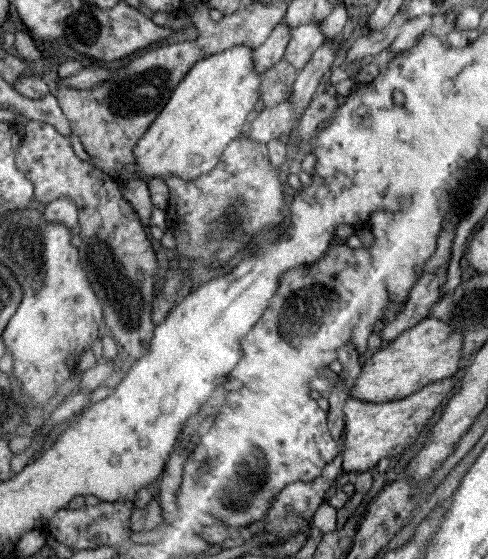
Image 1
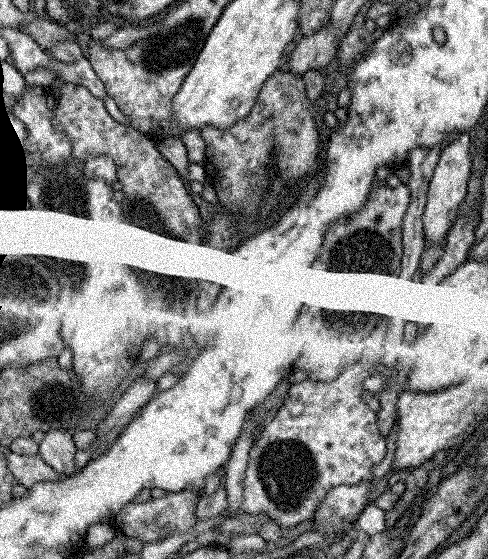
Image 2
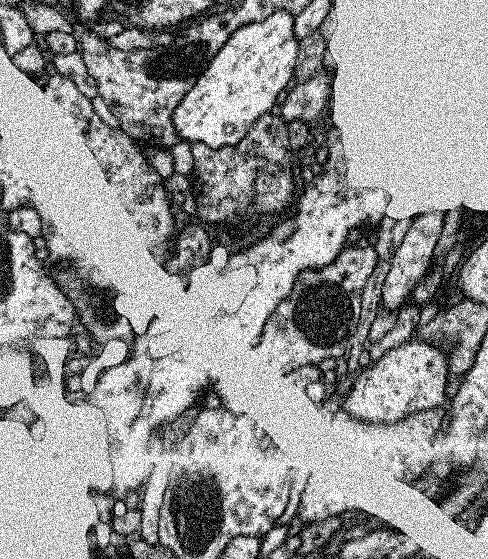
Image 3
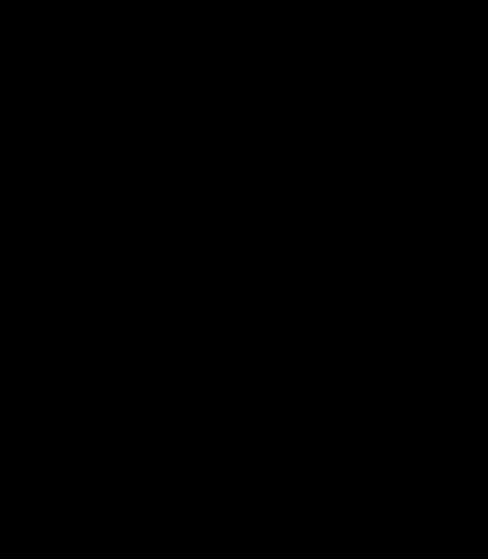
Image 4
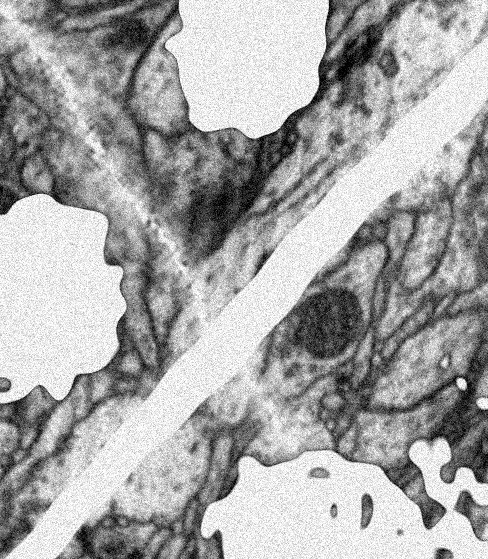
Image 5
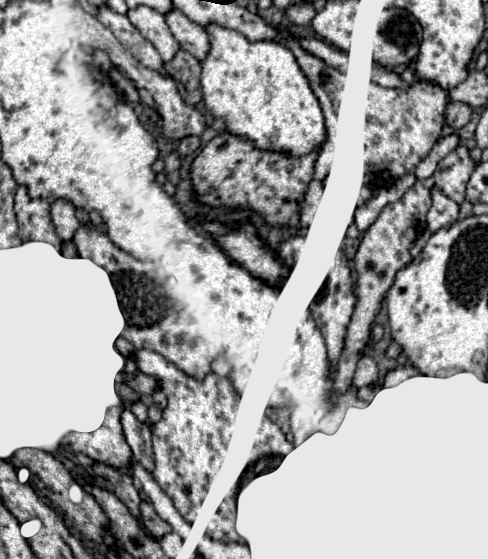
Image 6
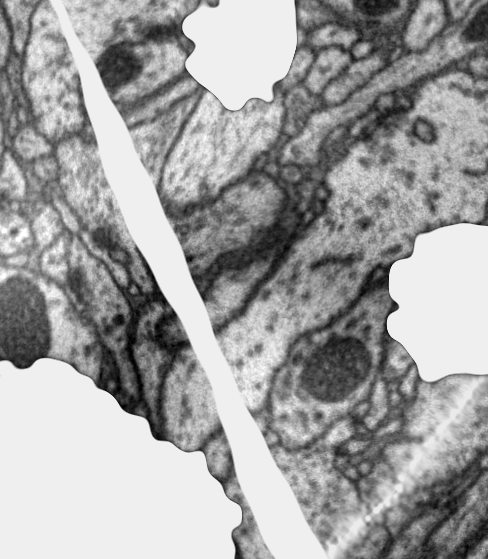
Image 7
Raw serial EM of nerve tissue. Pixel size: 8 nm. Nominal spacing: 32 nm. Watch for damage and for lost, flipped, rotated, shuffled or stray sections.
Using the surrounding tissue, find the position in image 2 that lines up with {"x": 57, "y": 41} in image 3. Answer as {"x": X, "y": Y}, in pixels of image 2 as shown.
{"x": 66, "y": 54}

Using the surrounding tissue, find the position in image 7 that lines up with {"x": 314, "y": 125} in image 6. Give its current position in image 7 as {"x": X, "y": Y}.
{"x": 167, "y": 184}

